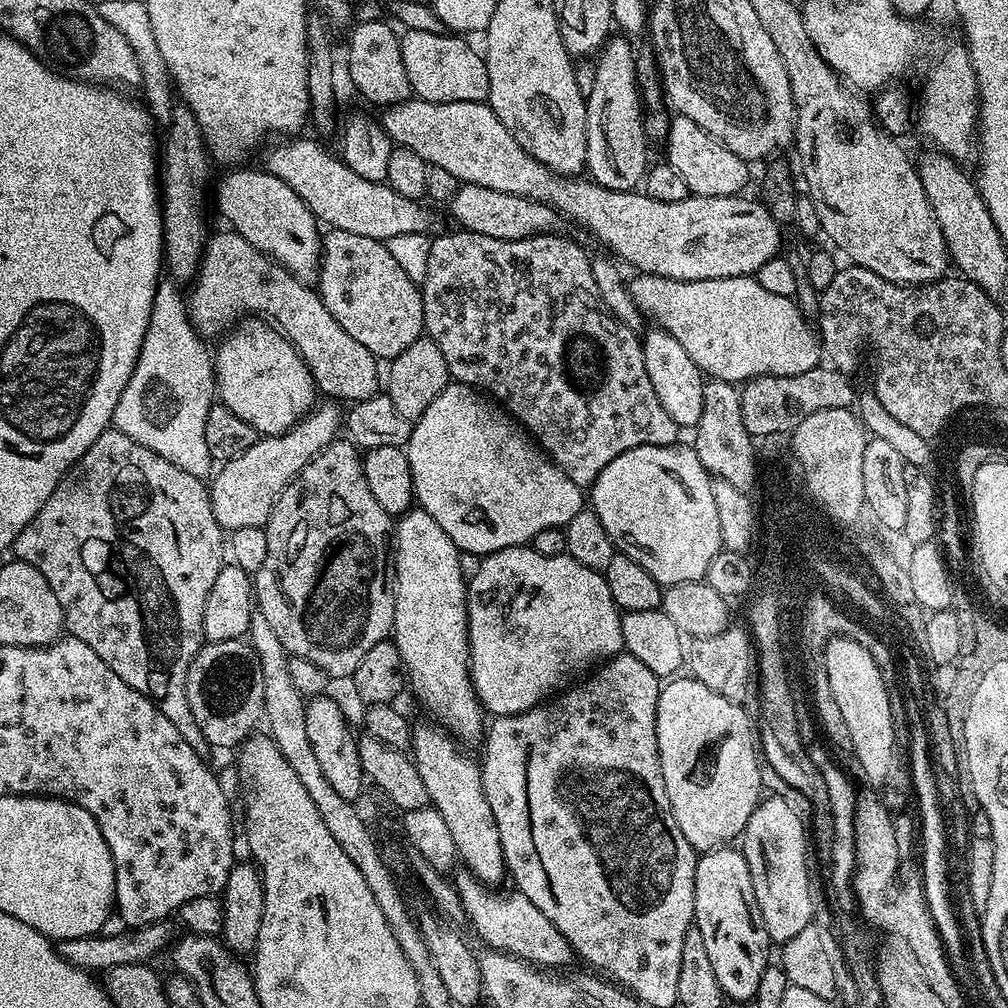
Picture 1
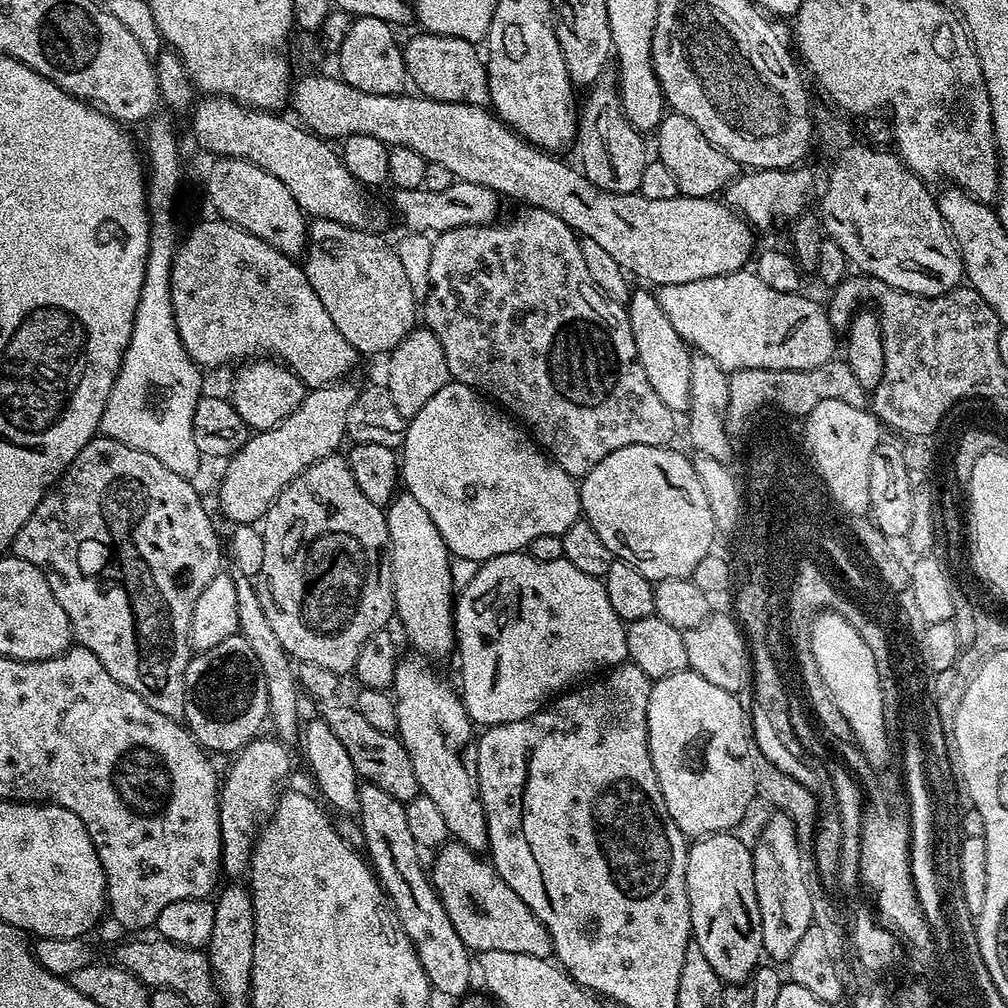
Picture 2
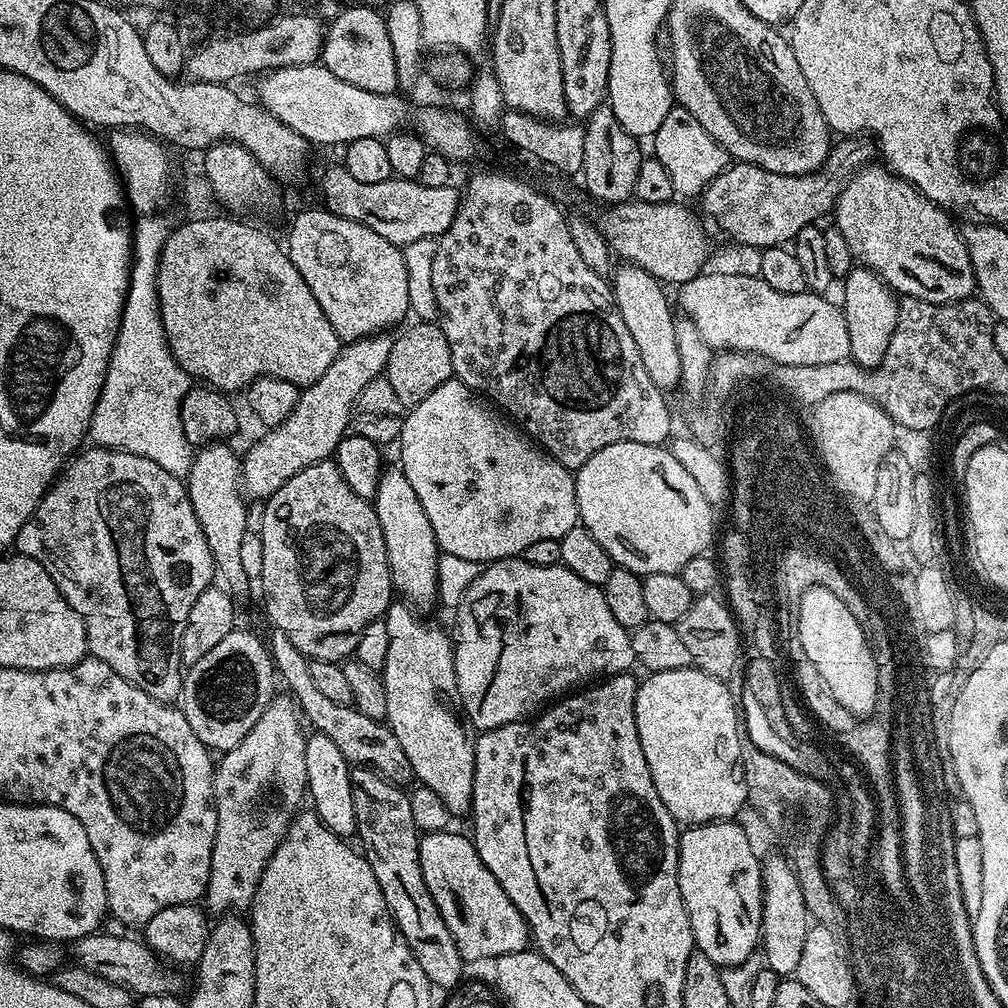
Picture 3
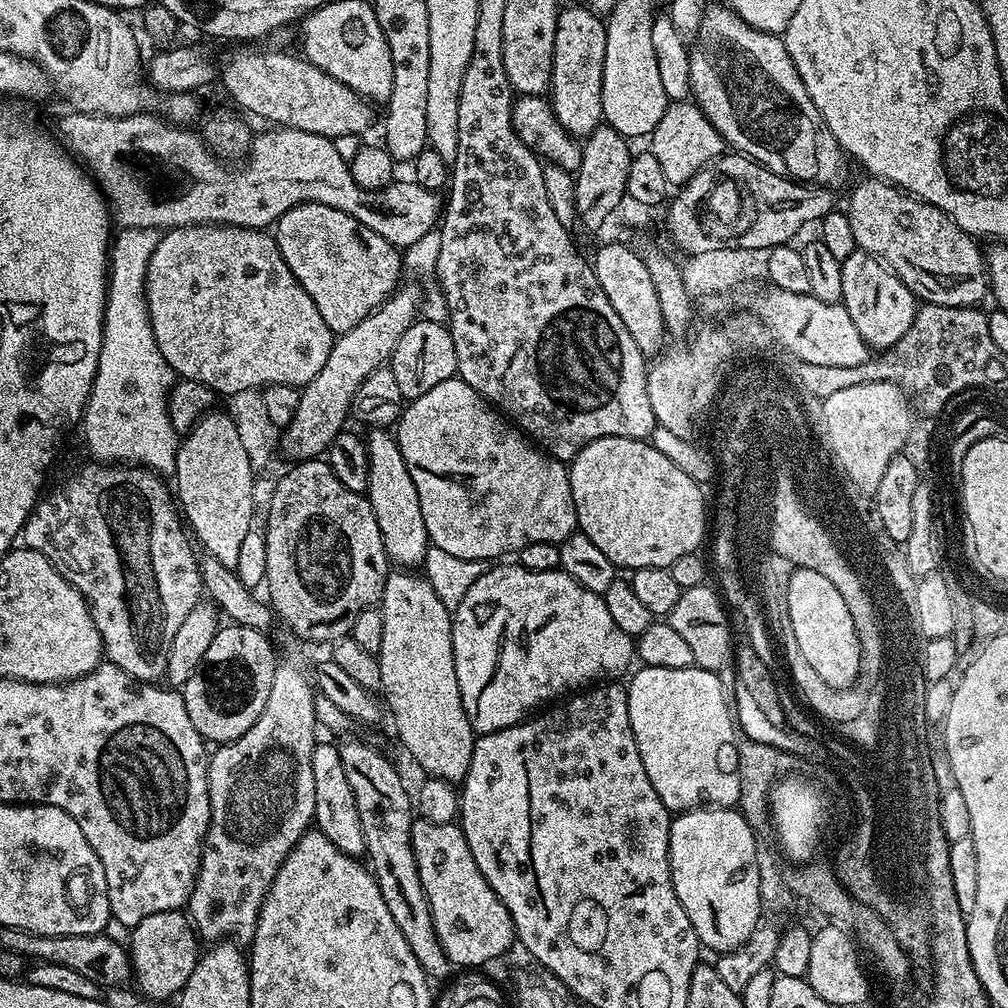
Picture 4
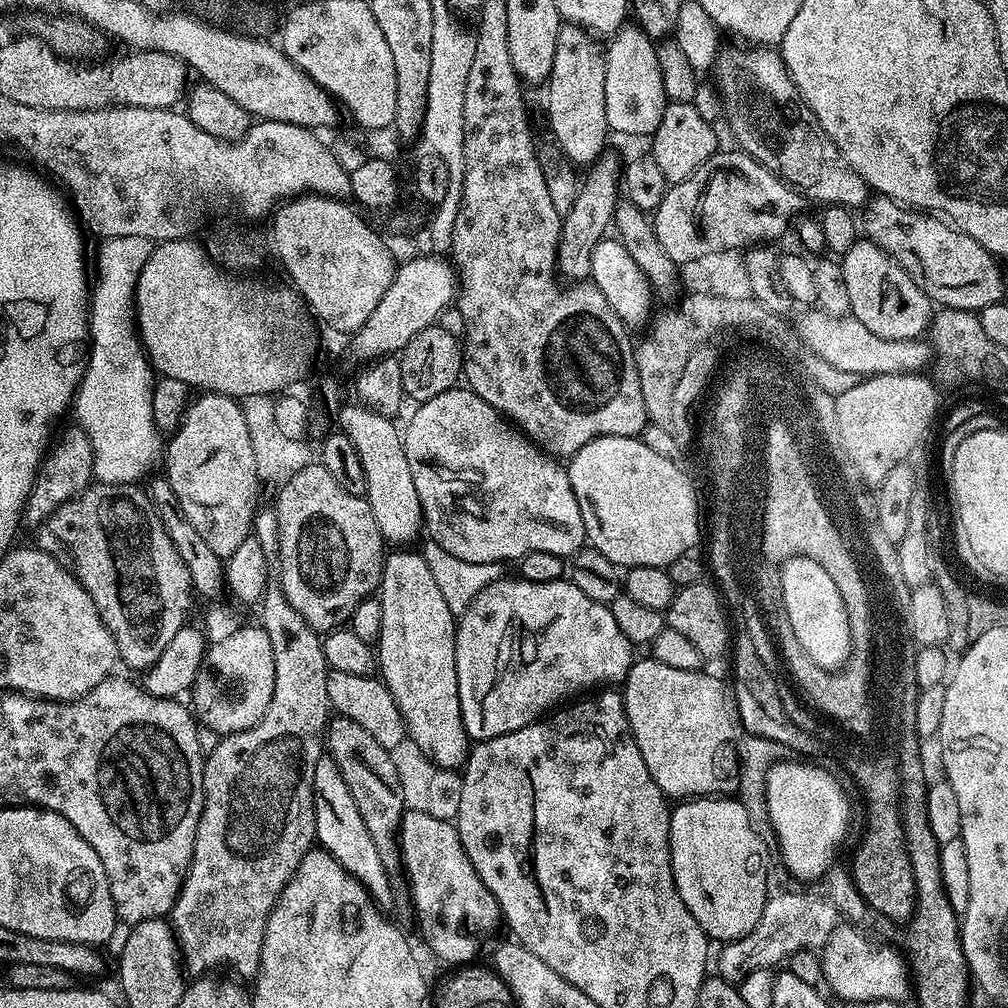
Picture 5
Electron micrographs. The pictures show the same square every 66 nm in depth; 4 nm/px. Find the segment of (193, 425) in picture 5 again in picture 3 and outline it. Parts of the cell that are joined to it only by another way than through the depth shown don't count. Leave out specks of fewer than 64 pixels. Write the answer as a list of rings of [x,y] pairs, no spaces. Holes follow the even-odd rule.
[[[209,442],[199,449],[201,452],[192,460],[188,480],[186,476],[186,487],[194,506],[194,514],[198,514],[198,522],[202,526],[202,532],[206,534],[215,571],[224,575],[223,583],[240,597],[247,594],[250,584],[250,577],[242,567],[241,557],[242,538],[250,531],[250,524],[240,479],[242,460],[238,452],[236,456],[235,450],[226,445],[228,444],[224,442]]]

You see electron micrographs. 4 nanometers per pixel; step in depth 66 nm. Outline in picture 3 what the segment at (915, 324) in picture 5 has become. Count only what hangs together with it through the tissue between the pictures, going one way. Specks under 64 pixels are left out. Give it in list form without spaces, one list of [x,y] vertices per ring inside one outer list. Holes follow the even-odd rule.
[[[853,267],[852,271],[843,277],[842,284],[844,284],[842,311],[846,330],[850,334],[851,359],[856,361],[861,369],[879,369],[886,354],[886,346],[890,346],[890,338],[896,329],[901,301],[897,293],[893,292],[885,284],[884,279],[871,268]]]

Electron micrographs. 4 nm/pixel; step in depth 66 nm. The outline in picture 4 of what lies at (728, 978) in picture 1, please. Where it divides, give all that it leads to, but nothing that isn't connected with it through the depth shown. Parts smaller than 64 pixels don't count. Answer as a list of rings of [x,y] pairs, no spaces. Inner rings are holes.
[[[735,807],[690,808],[679,813],[670,826],[670,870],[678,902],[682,902],[686,914],[690,914],[690,922],[701,945],[705,949],[713,948],[713,953],[733,952],[762,922],[757,843],[757,833],[748,824],[744,813]]]

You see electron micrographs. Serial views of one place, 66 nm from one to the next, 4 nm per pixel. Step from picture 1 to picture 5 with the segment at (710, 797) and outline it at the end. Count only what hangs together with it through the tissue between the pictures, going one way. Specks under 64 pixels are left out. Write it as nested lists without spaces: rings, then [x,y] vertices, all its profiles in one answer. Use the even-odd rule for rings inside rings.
[[[651,658],[637,659],[622,681],[622,695],[628,725],[638,750],[642,750],[646,770],[650,770],[665,797],[680,802],[685,798],[720,796],[737,791],[740,783],[740,759],[736,757],[738,732],[732,729],[734,716],[729,701],[728,704],[724,701],[724,688],[714,677],[707,676],[704,670],[674,670],[674,666],[662,666],[662,662]]]

